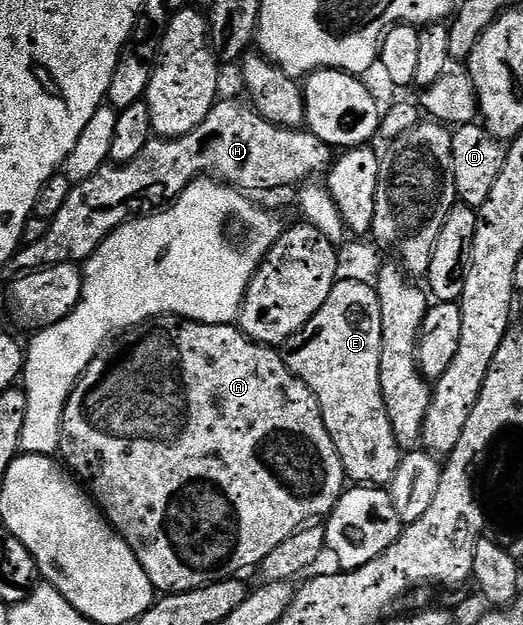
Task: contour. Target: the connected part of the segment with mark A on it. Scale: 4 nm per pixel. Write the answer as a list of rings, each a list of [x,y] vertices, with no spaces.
[[[159,315],[139,327],[131,327],[90,362],[66,402],[58,445],[61,462],[81,480],[94,502],[101,507],[106,520],[114,526],[132,553],[136,553],[144,573],[148,573],[158,593],[191,591],[209,583],[218,583],[221,579],[235,578],[242,573],[238,571],[246,571],[249,567],[257,568],[264,557],[268,557],[276,545],[288,541],[292,533],[311,521],[329,516],[348,483],[336,445],[332,445],[328,429],[324,429],[324,417],[316,397],[304,381],[290,372],[285,358],[275,348],[248,338],[237,326],[198,323],[195,319],[180,319],[176,315]]]

